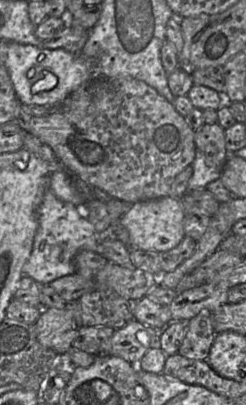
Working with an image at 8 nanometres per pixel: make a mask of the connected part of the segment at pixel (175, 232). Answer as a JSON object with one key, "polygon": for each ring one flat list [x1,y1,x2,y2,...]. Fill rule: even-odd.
{"polygon":[[172,196,130,204,120,217,120,223,127,229,133,247,156,252,171,250,182,241,186,235,183,222,184,212,180,199]]}

